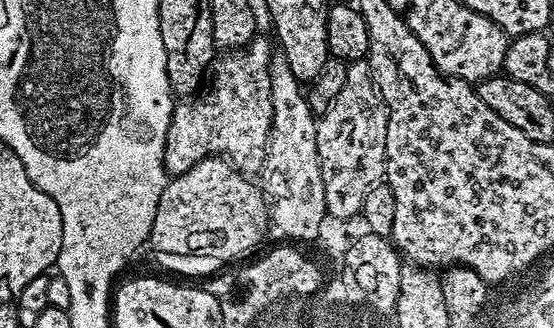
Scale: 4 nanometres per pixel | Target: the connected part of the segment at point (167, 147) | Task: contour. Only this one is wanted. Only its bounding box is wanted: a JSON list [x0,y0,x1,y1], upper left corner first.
[164,37,272,176]

